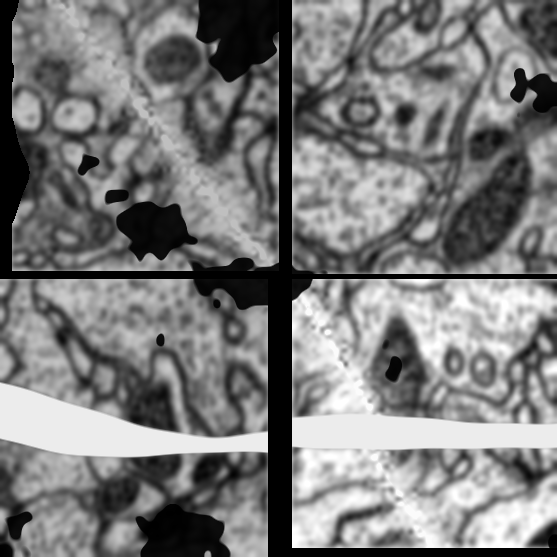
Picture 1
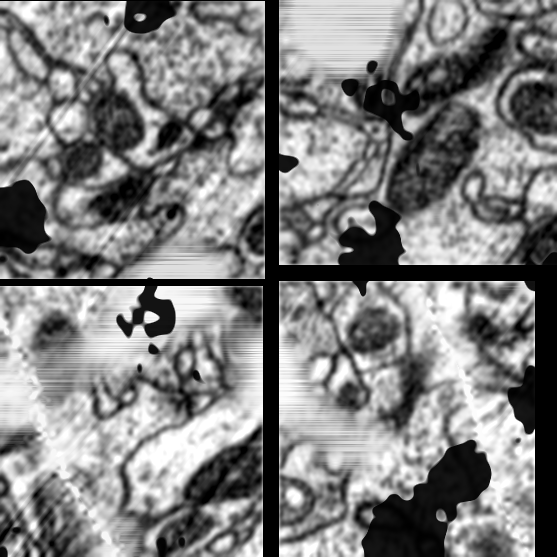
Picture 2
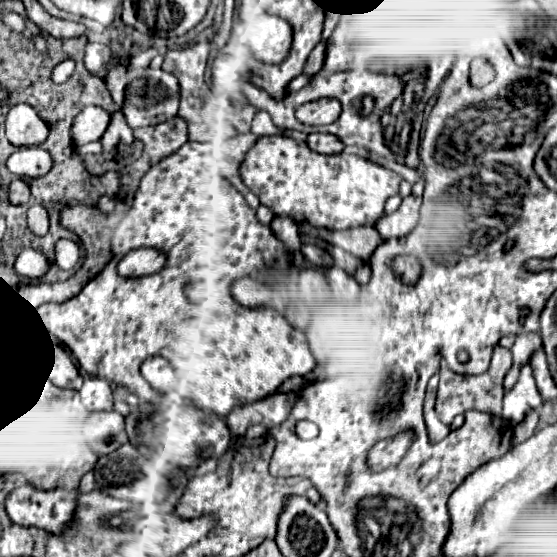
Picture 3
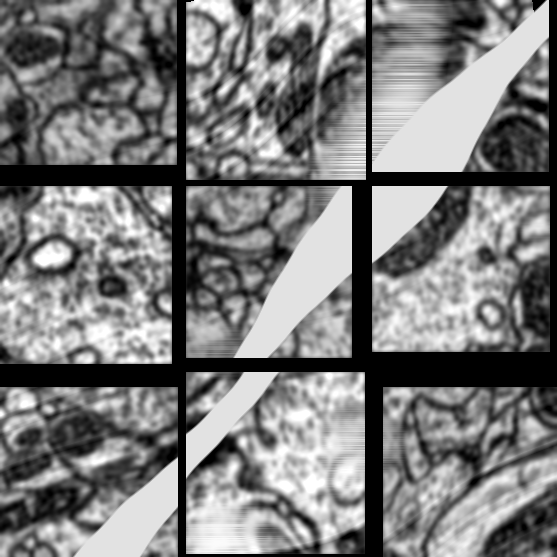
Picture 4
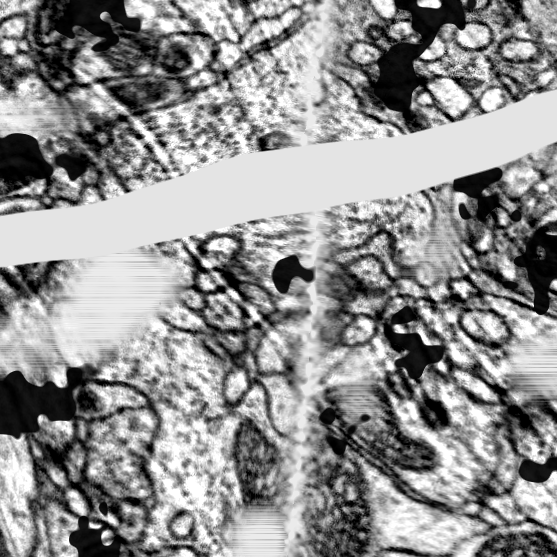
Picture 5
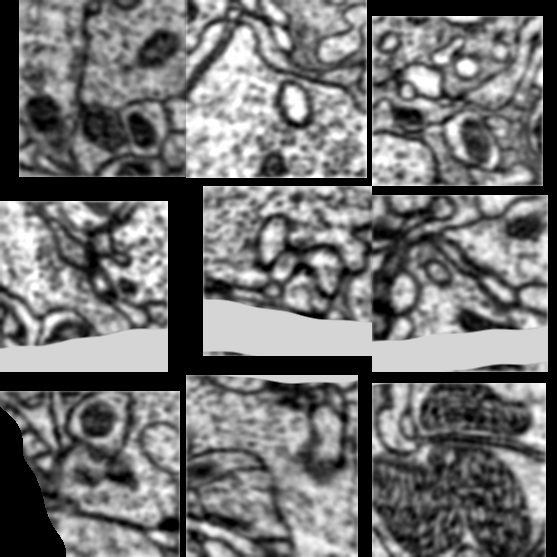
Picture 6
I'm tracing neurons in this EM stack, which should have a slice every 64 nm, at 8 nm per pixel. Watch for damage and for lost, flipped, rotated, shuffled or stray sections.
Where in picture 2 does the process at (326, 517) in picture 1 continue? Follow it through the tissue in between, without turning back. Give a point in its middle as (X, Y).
(215, 203)

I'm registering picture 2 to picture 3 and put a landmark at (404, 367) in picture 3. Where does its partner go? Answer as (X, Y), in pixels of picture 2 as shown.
(72, 329)

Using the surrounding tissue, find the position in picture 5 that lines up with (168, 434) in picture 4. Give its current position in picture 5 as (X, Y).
(109, 149)

